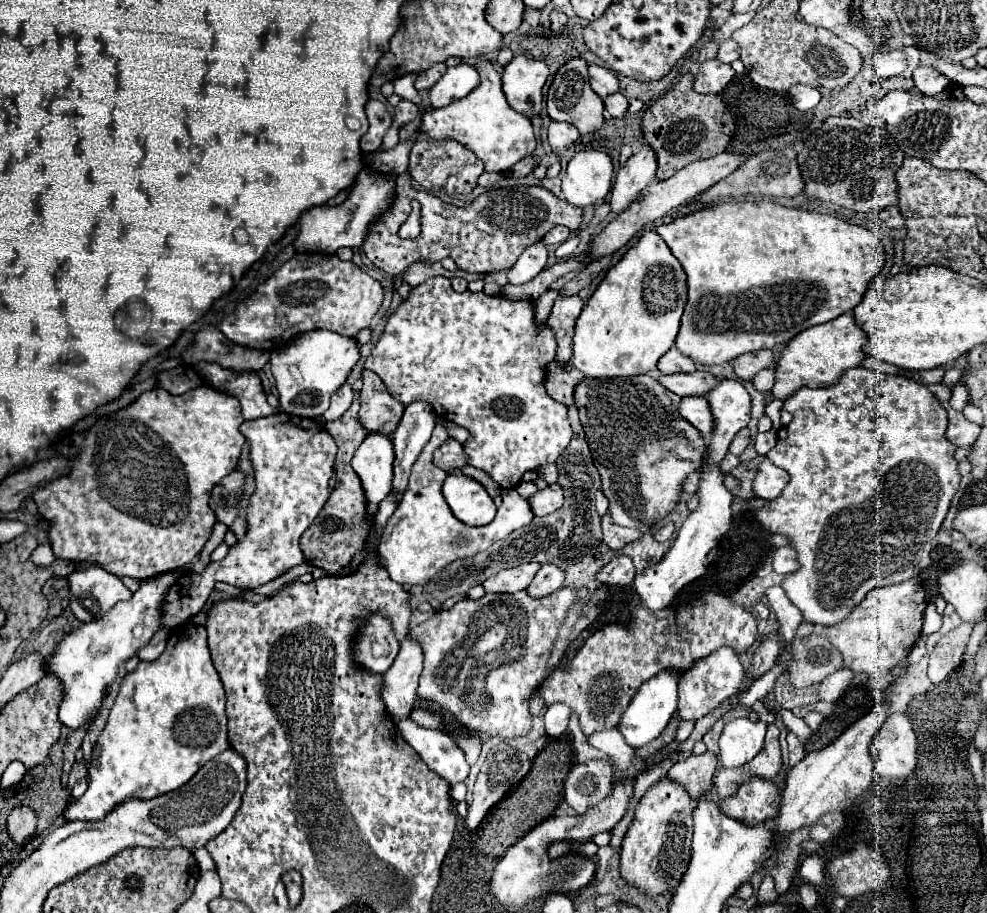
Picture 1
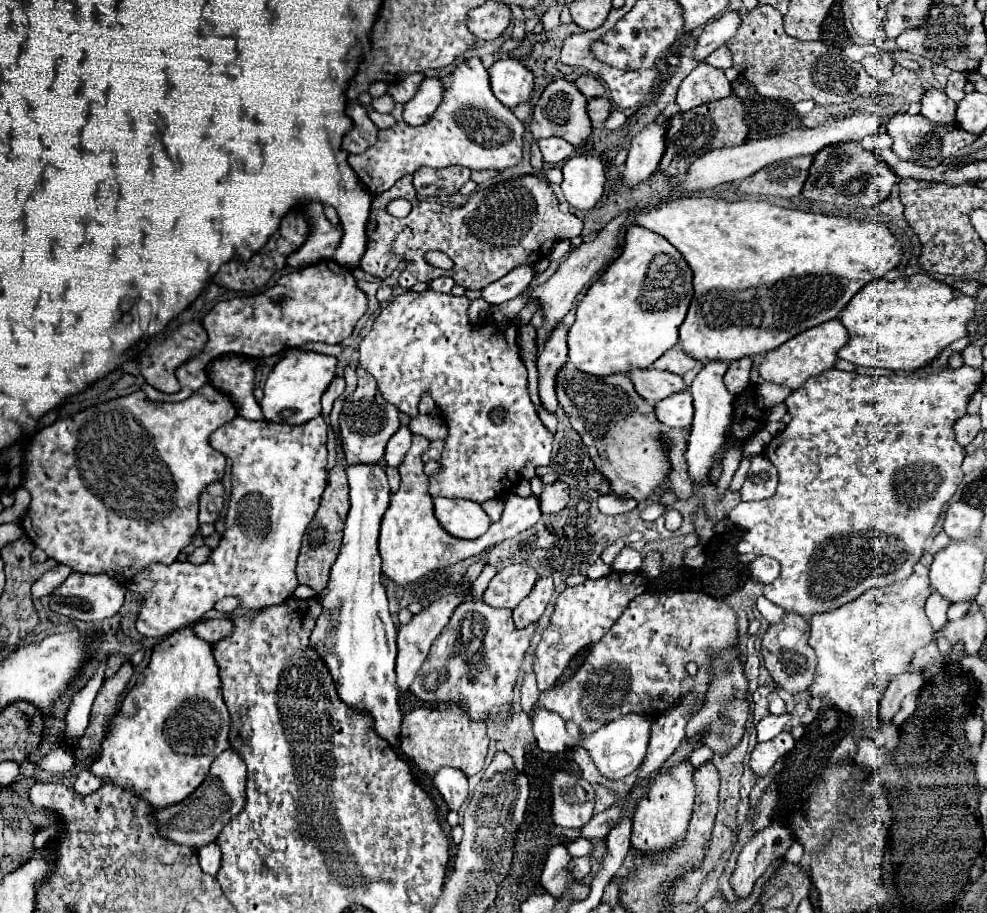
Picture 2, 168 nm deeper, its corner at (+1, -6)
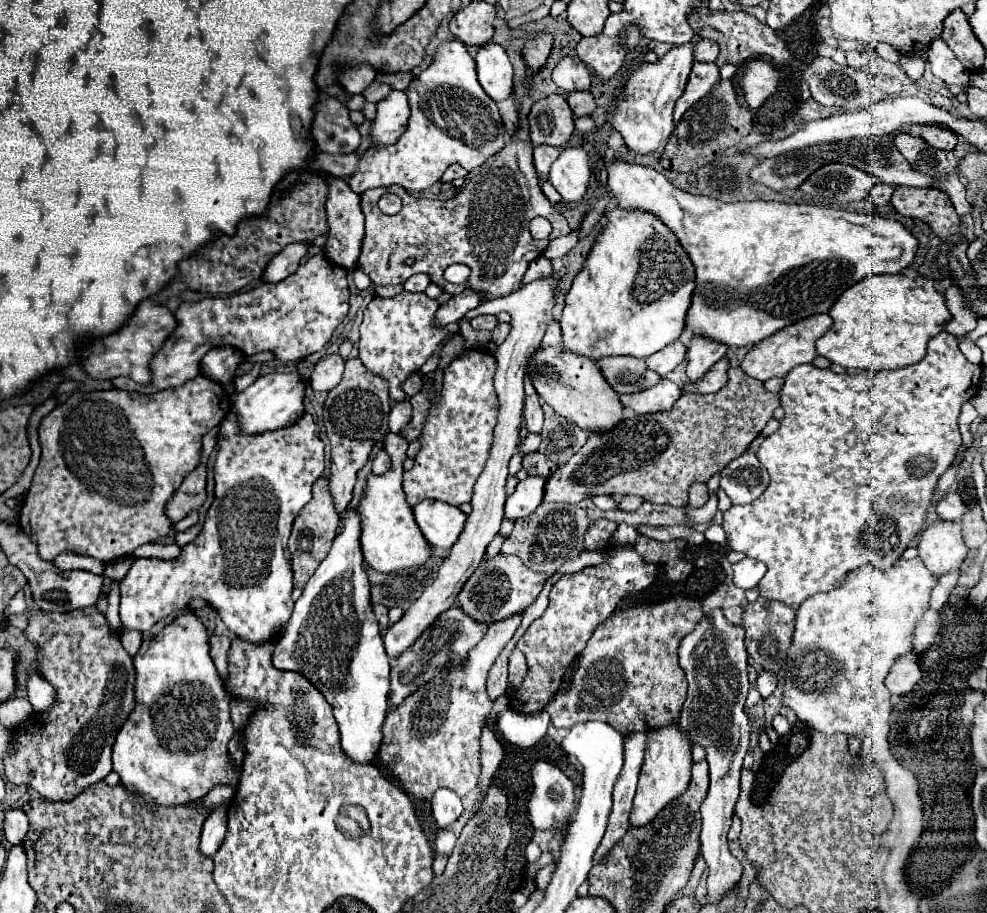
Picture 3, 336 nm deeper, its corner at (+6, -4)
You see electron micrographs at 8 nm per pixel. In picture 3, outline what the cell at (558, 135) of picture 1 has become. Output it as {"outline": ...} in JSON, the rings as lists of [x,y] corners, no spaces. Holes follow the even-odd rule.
{"outline":[[[537,145],[535,147],[533,165],[535,165],[539,175],[545,177],[549,173],[549,167],[551,167],[551,161],[555,161],[555,155],[559,155],[559,151],[555,147],[549,147],[549,145]]]}

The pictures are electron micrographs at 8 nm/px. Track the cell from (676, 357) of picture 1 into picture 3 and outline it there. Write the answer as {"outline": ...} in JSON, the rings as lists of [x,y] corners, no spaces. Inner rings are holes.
{"outline":[[[675,341],[671,345],[667,345],[665,349],[645,357],[645,363],[649,369],[653,369],[661,377],[665,377],[669,371],[673,371],[685,359],[685,353],[687,353],[687,347],[681,341]]]}

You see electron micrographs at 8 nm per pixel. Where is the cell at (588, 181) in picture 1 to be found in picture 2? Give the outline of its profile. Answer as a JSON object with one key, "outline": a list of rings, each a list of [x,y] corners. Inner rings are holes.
{"outline":[[[580,155],[570,157],[564,167],[562,193],[566,201],[576,209],[592,209],[602,199],[604,193],[604,165],[596,157]]]}

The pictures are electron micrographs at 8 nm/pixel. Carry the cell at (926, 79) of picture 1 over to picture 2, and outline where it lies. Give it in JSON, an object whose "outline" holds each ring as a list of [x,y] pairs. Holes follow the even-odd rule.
{"outline":[[[930,87],[922,95],[922,111],[920,113],[924,113],[924,117],[928,117],[932,121],[950,123],[950,121],[954,121],[956,103],[952,99],[948,99],[948,95],[944,91]]]}

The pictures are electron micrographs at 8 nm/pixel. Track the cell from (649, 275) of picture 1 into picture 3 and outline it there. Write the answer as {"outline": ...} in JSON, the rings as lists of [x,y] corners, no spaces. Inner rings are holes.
{"outline":[[[613,207],[605,211],[605,217],[607,223],[597,235],[583,269],[575,275],[565,297],[565,309],[561,315],[563,345],[565,349],[585,355],[593,361],[597,361],[597,357],[609,355],[631,355],[641,359],[677,341],[683,333],[685,315],[695,289],[695,269],[675,233],[671,233],[671,229],[667,229],[667,225],[663,225],[663,221],[653,213]]]}

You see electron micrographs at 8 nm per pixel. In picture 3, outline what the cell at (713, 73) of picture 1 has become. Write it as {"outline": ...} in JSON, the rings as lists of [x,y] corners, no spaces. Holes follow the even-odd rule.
{"outline":[[[693,63],[685,93],[679,97],[673,113],[673,121],[677,124],[681,120],[681,115],[703,95],[707,95],[715,83],[719,81],[719,69],[715,63]]]}

